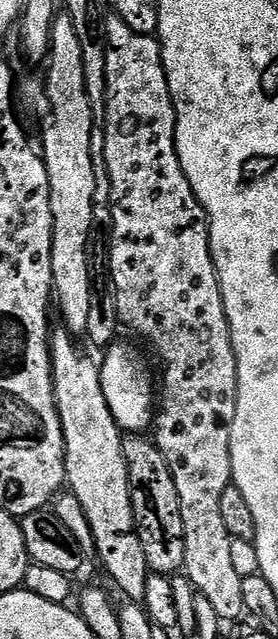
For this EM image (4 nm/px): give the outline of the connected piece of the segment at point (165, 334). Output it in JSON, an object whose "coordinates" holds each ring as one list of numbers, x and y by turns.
{"coordinates":[[111,16,106,19,105,22,105,41,107,43,107,59,105,60,105,72,107,73,107,85,105,87,105,93,107,93,107,123,105,123,105,164,109,168,109,180,111,181,111,221,109,223,109,229,111,229,111,258,109,257,109,273,111,275,111,289,117,300,117,316,120,323,124,327,127,326,135,334,140,334,153,349,159,353,159,358,163,361,163,386,161,382,161,389,157,394,157,413,155,415,155,421,153,423,153,437,155,442,161,448,161,456,165,456,165,464,169,464,169,472,173,472,173,484,177,484,177,496,181,500,181,524,185,524,185,564,183,570,185,576,191,581,191,585,195,587,195,593,205,596,205,600,209,600,209,604,213,604,213,608,217,611,217,616,224,623,235,622,239,617,244,617,245,614,245,599,241,593,241,584,243,579,241,576,237,576,233,565,233,559,231,555,231,549,229,548,232,538,229,536,229,532,225,528,225,523,221,517,221,495,225,492,225,488,229,488,233,485,233,479,231,476,231,433,233,432,233,420,237,416,237,392,239,391,239,381,237,380,237,356,235,355,235,349,233,348,233,340,231,339,231,329,229,328,229,320,225,316,225,308,223,307,223,297,221,296,221,288,219,287,219,277,215,271,215,265,213,264,213,256,211,255,211,228,207,221,207,212,204,210,202,204,197,200,197,196,193,192,193,188,189,184,189,180,185,176,185,172,181,168,181,160,177,156,177,148,175,147,175,101,173,96,169,92,169,80,167,79,167,73,163,67,163,49,159,46,158,37,150,34,142,34,141,32,135,32,129,24,125,24,125,20,118,16]]}

